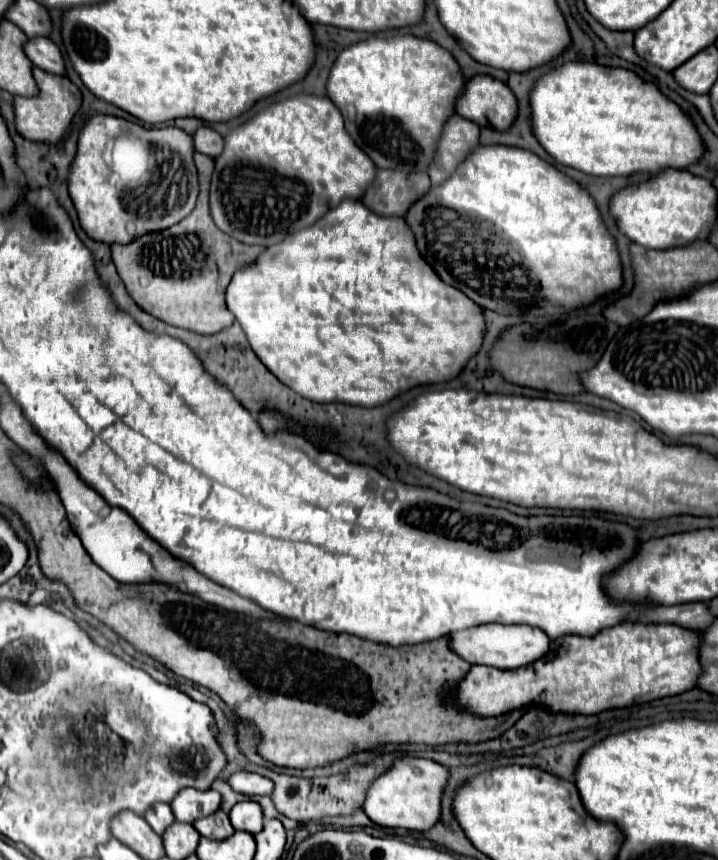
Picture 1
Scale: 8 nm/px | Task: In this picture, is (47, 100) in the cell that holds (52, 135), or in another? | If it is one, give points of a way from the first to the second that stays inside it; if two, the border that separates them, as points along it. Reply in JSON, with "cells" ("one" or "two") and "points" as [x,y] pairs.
{"cells":"one","points":[[51,118]]}

